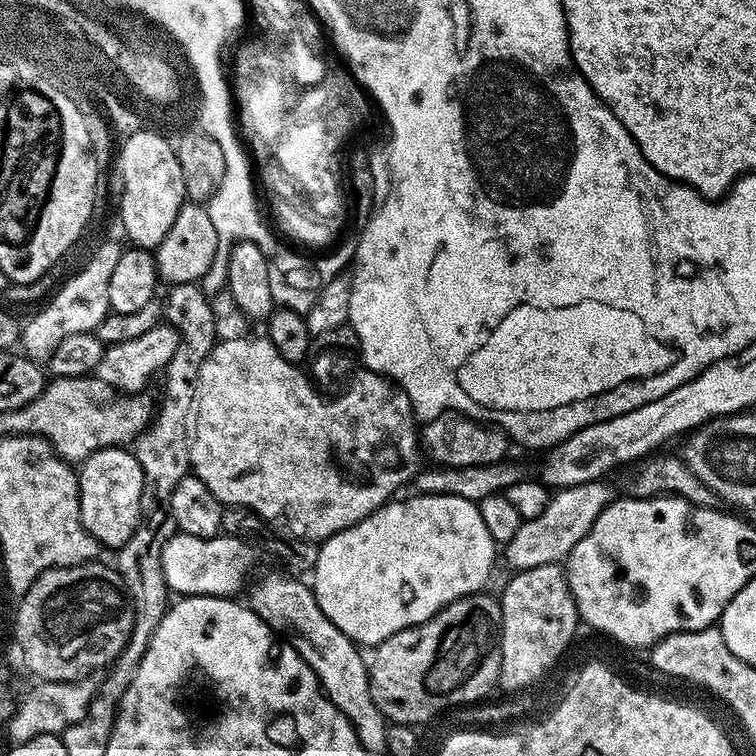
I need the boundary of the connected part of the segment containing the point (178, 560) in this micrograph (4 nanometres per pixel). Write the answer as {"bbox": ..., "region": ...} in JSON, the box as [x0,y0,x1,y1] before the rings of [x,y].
{"bbox":[162,532,254,596],"region":[[[177,532],[163,547],[162,570],[169,591],[180,596],[222,596],[237,595],[244,582],[244,573],[254,562],[251,543],[236,536],[221,534],[214,539],[197,538]]]}

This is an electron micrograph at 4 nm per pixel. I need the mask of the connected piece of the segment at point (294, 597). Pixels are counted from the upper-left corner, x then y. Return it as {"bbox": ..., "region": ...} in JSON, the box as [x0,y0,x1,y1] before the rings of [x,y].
{"bbox":[246,572,390,753],"region":[[[268,572],[261,580],[254,581],[246,599],[247,607],[258,613],[271,631],[283,637],[287,647],[316,675],[317,685],[338,706],[340,713],[346,714],[348,725],[354,726],[354,734],[358,734],[356,743],[363,746],[365,753],[383,753],[390,724],[370,694],[368,666],[365,657],[360,657],[361,649],[322,614],[311,587],[300,581],[303,579],[284,572]]]}

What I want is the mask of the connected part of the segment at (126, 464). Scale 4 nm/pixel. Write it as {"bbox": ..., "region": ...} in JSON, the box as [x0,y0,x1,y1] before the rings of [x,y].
{"bbox":[78,447,142,550],"region":[[[127,447],[98,450],[79,465],[78,479],[82,526],[105,549],[119,550],[140,525],[142,466],[135,451]]]}

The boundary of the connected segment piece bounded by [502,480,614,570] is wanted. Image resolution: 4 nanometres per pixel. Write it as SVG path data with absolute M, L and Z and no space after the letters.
M604 480L559 489L549 499L546 510L542 510L542 514L538 514L538 518L523 521L518 534L514 534L514 538L510 538L510 542L503 545L503 559L504 556L508 559L512 570L560 564L567 561L570 550L574 550L574 546L578 546L578 542L582 542L582 538L586 538L586 534L590 530L590 526L594 526L598 514L602 514L604 507L612 503L613 499L612 488Z

